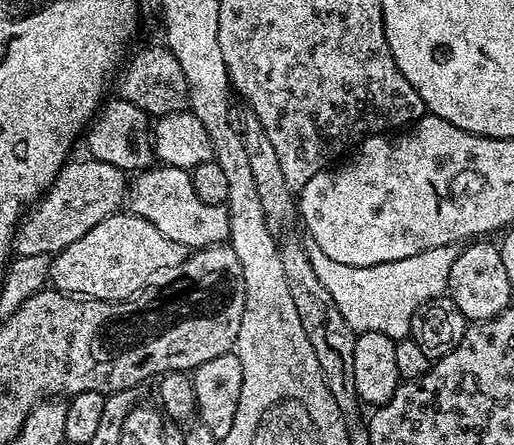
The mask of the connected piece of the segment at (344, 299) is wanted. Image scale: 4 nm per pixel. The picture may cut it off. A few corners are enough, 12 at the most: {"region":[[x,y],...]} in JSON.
{"region":[[303,243],[346,324],[393,340],[447,291],[459,245],[351,266]]}

